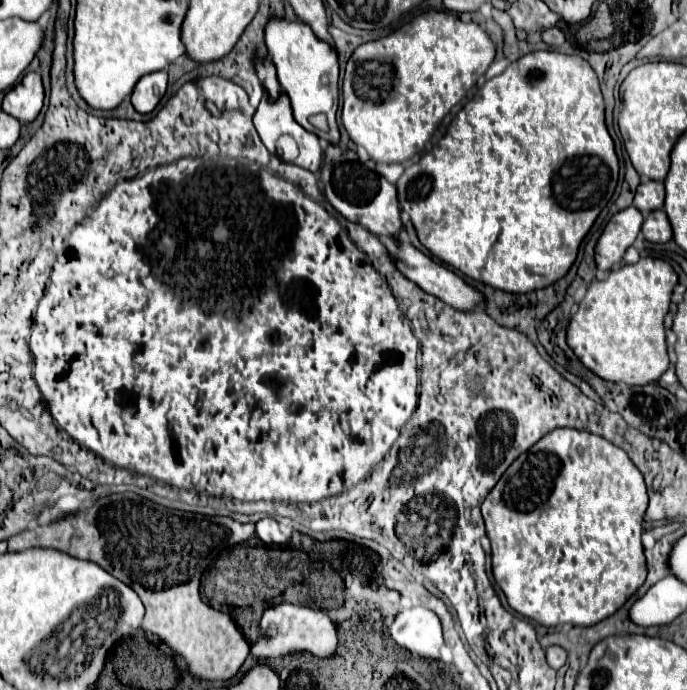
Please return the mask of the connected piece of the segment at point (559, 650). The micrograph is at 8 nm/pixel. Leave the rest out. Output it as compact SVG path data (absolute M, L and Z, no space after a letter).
M550 646L550 648L546 648L546 660L548 660L548 664L554 668L554 670L558 670L558 668L562 668L564 666L564 662L566 662L566 650L562 648L562 646Z

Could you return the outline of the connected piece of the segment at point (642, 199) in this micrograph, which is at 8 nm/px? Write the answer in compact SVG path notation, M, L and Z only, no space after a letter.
M644 178L636 190L634 206L646 216L648 212L662 208L662 204L664 204L664 184Z

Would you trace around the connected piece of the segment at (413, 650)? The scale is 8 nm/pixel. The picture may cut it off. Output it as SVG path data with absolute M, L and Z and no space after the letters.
M418 606L402 610L390 626L390 636L414 656L434 660L440 658L440 646L444 644L442 624L440 618L428 608Z

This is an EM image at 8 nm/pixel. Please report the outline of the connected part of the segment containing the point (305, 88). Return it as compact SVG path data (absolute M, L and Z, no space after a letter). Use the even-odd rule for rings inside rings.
M274 14L268 16L268 22L264 24L264 42L268 50L268 58L276 66L278 82L284 88L284 92L290 96L294 118L300 126L314 132L316 136L338 142L338 126L336 126L336 110L338 110L338 58L336 50L320 40L312 28L304 22L290 22L286 18L278 18ZM322 76L328 76L328 84L322 82ZM316 114L326 114L328 118L328 130L318 130L310 118Z

